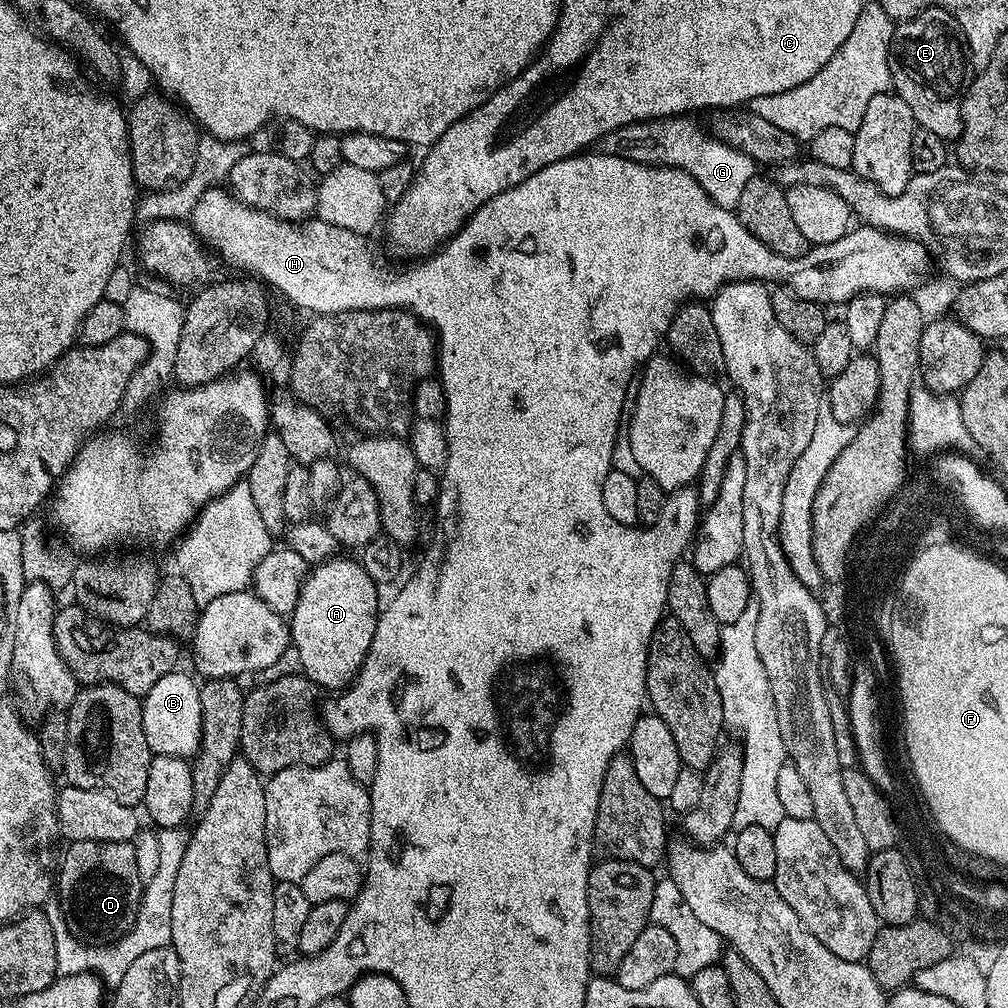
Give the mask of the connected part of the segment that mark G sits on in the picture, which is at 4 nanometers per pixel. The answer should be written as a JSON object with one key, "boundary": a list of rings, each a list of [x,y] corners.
{"boundary":[[[668,118],[668,149],[662,152],[662,159],[665,165],[681,168],[693,176],[715,204],[729,210],[735,209],[750,175],[750,157],[745,152],[732,148],[719,135],[712,133],[711,136],[706,129],[699,128],[692,118]]]}

